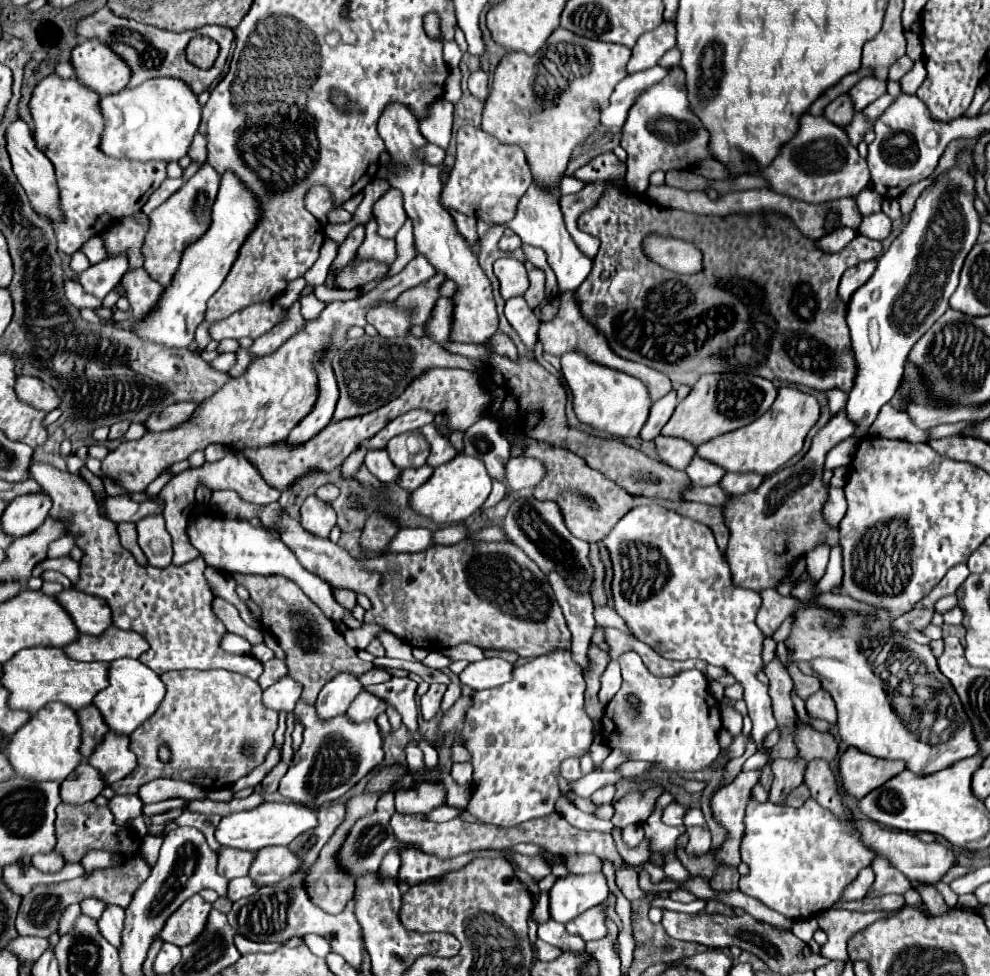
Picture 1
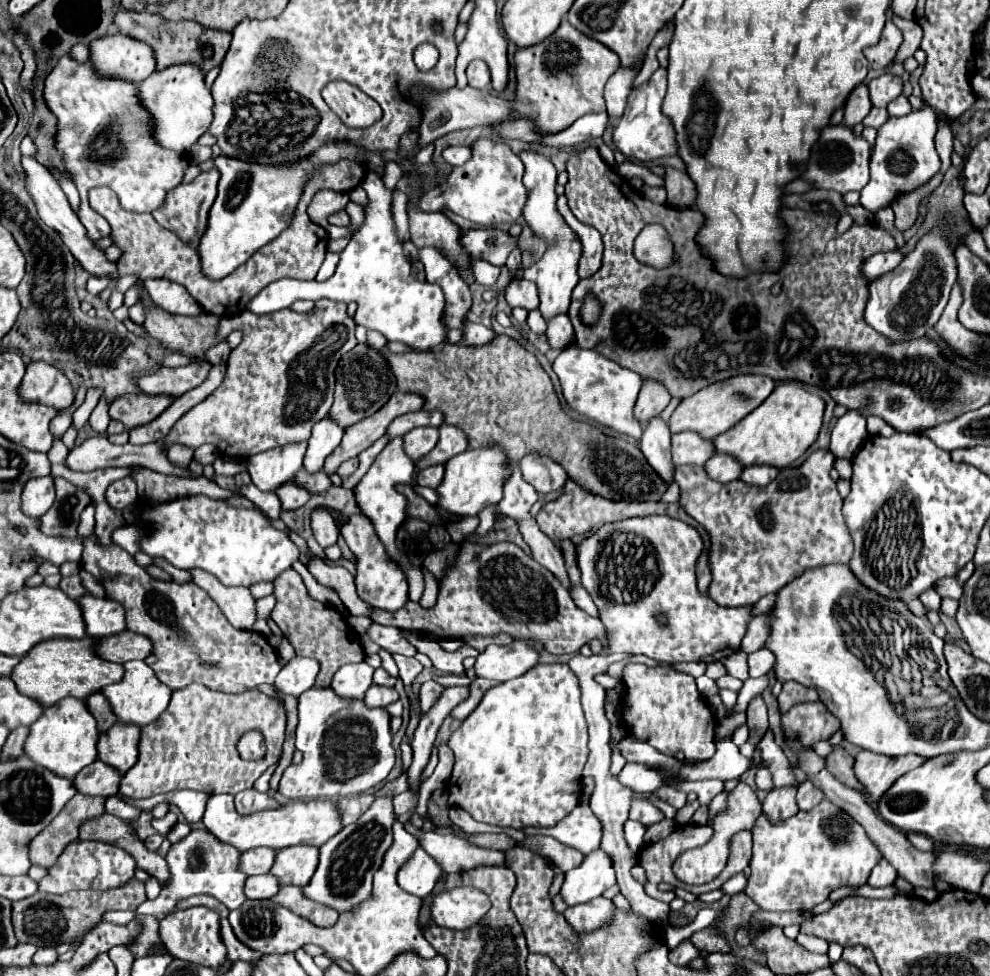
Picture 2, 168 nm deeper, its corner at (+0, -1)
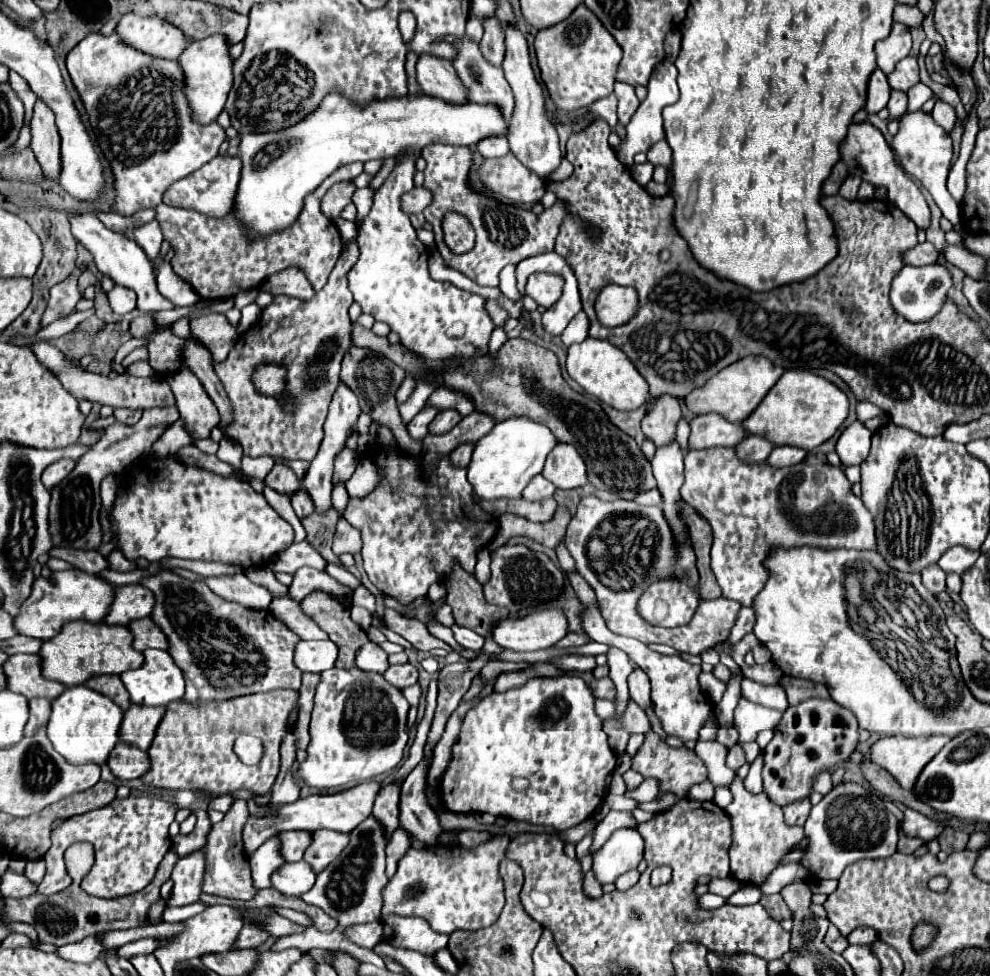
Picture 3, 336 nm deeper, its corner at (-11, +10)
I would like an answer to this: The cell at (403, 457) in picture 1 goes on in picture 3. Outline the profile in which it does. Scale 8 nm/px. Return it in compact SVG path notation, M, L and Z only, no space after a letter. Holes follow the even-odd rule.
M443 410L435 416L435 420L429 424L429 434L445 434L449 432L457 422L461 420L459 412L455 410Z

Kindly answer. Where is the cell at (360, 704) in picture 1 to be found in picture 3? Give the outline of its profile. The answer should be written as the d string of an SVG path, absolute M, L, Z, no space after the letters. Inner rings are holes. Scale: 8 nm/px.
M403 664L403 666L389 666L389 670L383 674L383 678L385 678L391 686L395 686L395 688L403 690L403 688L413 686L413 684L417 682L417 668L415 668L415 666L411 666L411 664Z

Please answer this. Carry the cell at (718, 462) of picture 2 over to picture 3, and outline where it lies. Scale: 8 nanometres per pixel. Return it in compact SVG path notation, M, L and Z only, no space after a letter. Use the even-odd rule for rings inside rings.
M745 436L735 446L735 456L743 462L765 462L767 454L773 450L773 444L761 436Z

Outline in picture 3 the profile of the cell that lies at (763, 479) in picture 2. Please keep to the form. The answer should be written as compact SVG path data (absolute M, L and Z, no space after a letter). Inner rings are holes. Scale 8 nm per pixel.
M777 446L777 448L773 448L773 452L769 454L767 464L773 466L773 468L785 468L785 466L799 464L805 456L807 456L807 452L801 450L801 448L793 448L793 446Z

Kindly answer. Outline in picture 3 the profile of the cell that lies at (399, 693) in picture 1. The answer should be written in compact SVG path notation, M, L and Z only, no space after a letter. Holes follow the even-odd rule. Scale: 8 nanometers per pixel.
M399 784L383 788L373 804L373 816L385 826L387 838L399 826Z

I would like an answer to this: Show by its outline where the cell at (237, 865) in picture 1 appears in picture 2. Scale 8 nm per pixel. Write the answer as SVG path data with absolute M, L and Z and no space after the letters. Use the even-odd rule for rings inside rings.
M256 847L240 857L240 869L246 875L260 875L260 873L270 873L272 865L276 859L276 851L270 847Z

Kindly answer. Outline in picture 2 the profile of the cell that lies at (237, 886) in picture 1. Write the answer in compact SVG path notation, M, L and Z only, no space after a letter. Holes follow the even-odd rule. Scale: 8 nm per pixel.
M254 875L246 881L246 897L248 899L272 899L280 891L280 881L274 875Z

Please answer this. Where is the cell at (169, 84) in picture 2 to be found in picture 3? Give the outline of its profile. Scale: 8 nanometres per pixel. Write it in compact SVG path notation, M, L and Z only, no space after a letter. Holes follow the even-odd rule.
M213 34L203 40L189 42L189 46L183 50L183 54L177 62L183 72L183 84L185 84L183 94L187 98L193 122L201 124L201 126L213 122L221 114L227 94L233 86L233 74L231 74L233 58L229 56L227 40L221 34Z

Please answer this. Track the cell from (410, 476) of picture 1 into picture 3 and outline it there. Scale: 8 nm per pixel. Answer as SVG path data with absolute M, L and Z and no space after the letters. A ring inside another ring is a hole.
M473 444L457 446L457 448L449 454L451 466L453 466L453 468L465 468L465 466L467 466L467 462L471 460L471 452L473 452Z

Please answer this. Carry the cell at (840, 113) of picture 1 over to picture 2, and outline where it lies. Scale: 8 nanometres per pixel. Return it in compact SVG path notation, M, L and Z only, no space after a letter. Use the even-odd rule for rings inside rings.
M860 83L848 97L846 105L844 105L844 125L846 127L854 127L858 125L872 109L872 101L868 97L868 87L864 83Z

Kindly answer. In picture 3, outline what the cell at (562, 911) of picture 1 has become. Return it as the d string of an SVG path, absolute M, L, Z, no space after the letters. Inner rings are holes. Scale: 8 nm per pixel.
M617 830L593 854L593 874L599 884L615 882L621 874L637 868L643 858L643 838L637 830Z

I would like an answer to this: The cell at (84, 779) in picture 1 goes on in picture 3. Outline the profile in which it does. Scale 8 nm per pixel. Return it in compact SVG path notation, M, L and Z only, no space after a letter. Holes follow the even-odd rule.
M119 742L111 750L107 758L107 766L111 768L111 774L117 780L135 780L149 770L149 756L141 750L135 750L133 746Z

